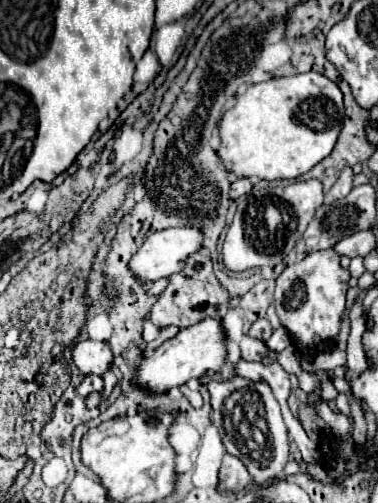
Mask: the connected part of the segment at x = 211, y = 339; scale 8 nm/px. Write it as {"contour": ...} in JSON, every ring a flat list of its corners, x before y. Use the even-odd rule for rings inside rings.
{"contour":[[203,319,195,323,193,327,181,329,177,337,165,341,153,355,145,357,139,365,135,383,139,387,147,387,153,393,169,391,171,387,179,387,187,383,193,377,203,377,205,373,221,373,223,365,227,361,227,335,217,319],[173,369,177,375,173,375]]}

